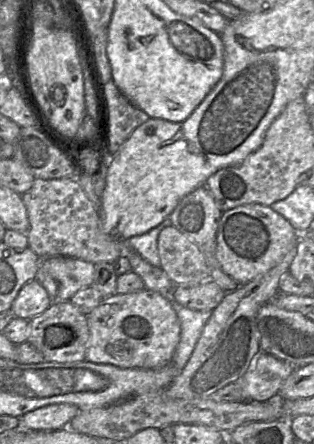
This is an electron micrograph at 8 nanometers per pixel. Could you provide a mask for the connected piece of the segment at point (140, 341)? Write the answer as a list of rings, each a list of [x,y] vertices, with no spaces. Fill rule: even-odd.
[[[146,288],[106,297],[87,317],[90,339],[85,360],[89,362],[120,368],[161,368],[171,363],[180,341],[180,321],[171,301]]]

